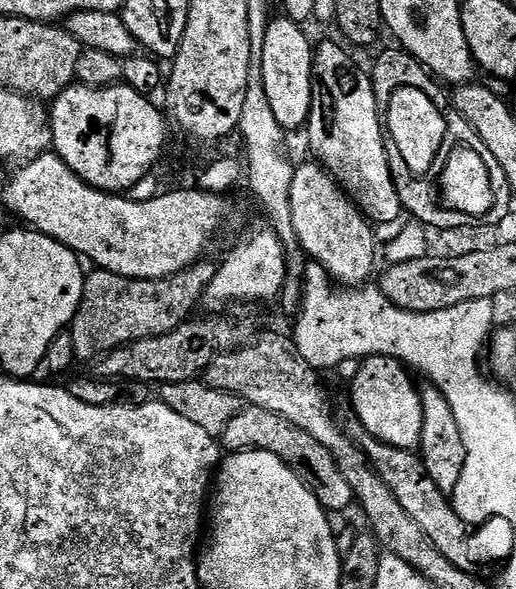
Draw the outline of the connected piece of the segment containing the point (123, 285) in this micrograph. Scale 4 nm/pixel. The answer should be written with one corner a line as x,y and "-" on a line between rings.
199,262
168,278
133,280
120,274
94,270
84,282
82,301
68,331
79,361
97,361
112,350
135,340
147,340
175,332
195,315
194,307
203,303
206,288
216,278
217,267

